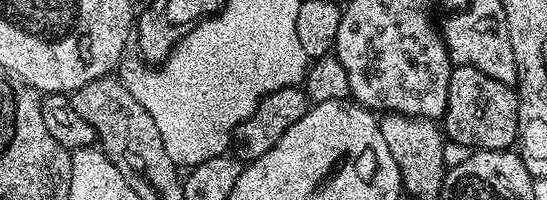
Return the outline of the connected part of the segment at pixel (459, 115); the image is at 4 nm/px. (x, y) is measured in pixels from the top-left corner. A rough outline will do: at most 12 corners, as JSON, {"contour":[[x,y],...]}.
{"contour":[[454,67],[443,132],[465,150],[517,144],[512,84]]}

